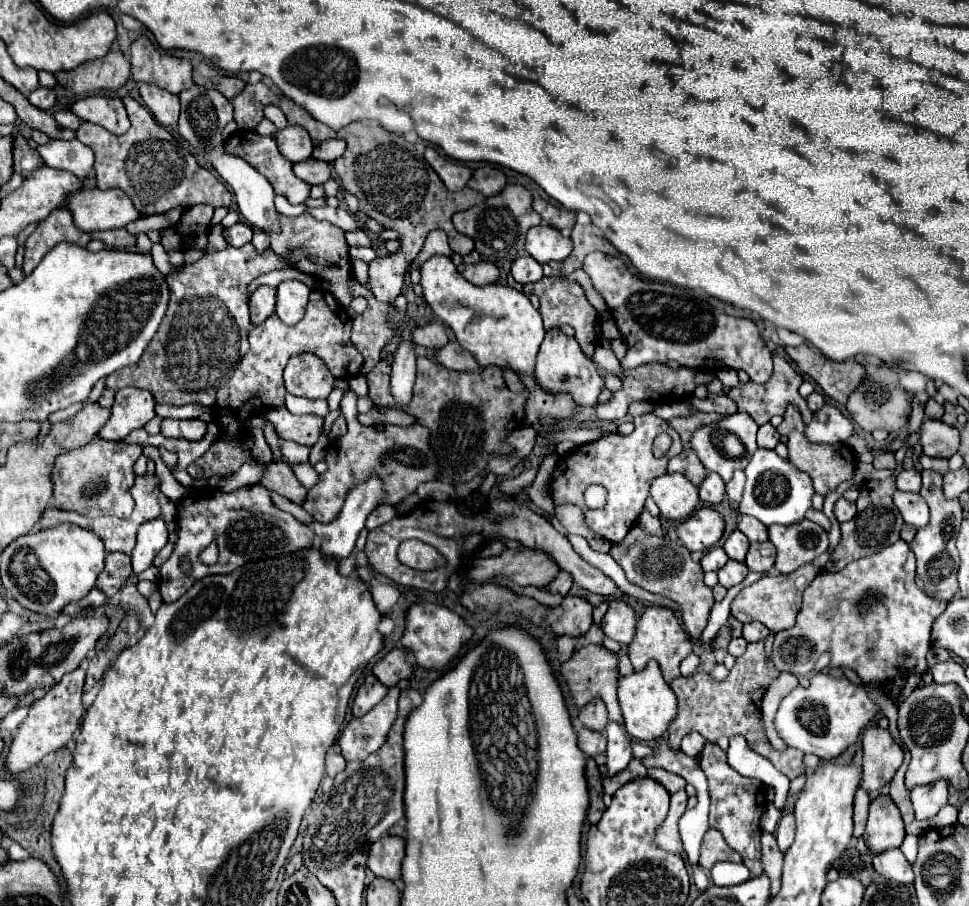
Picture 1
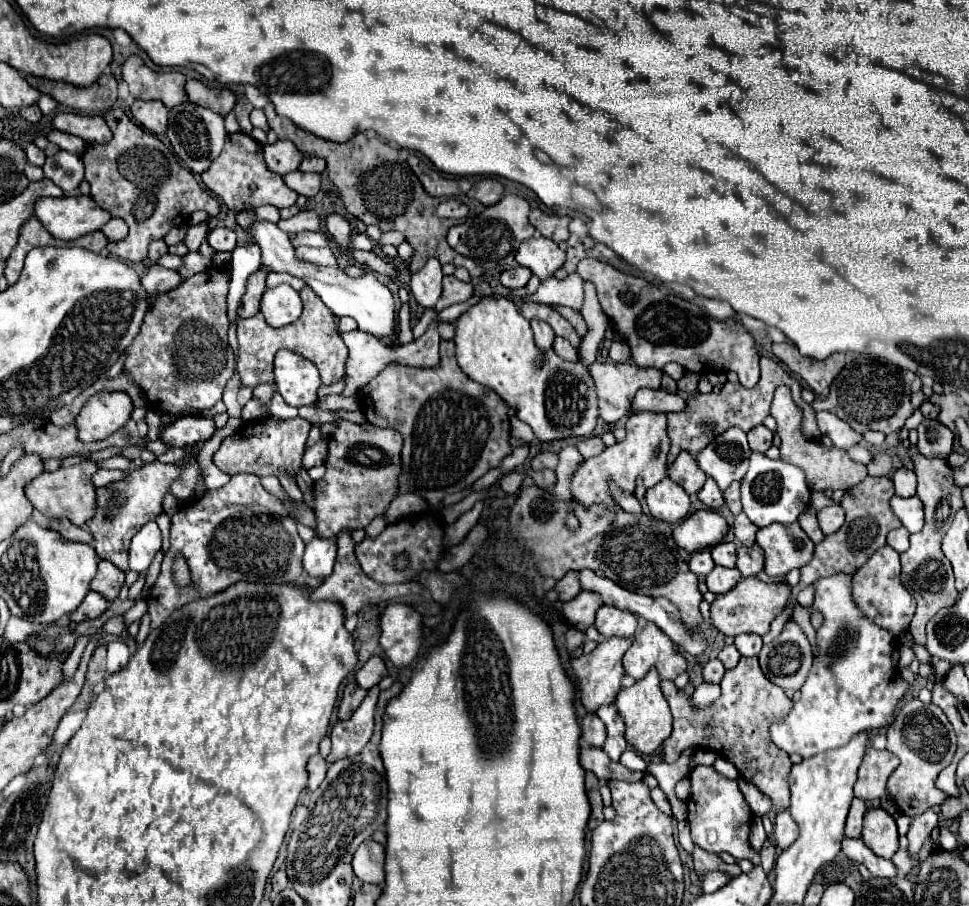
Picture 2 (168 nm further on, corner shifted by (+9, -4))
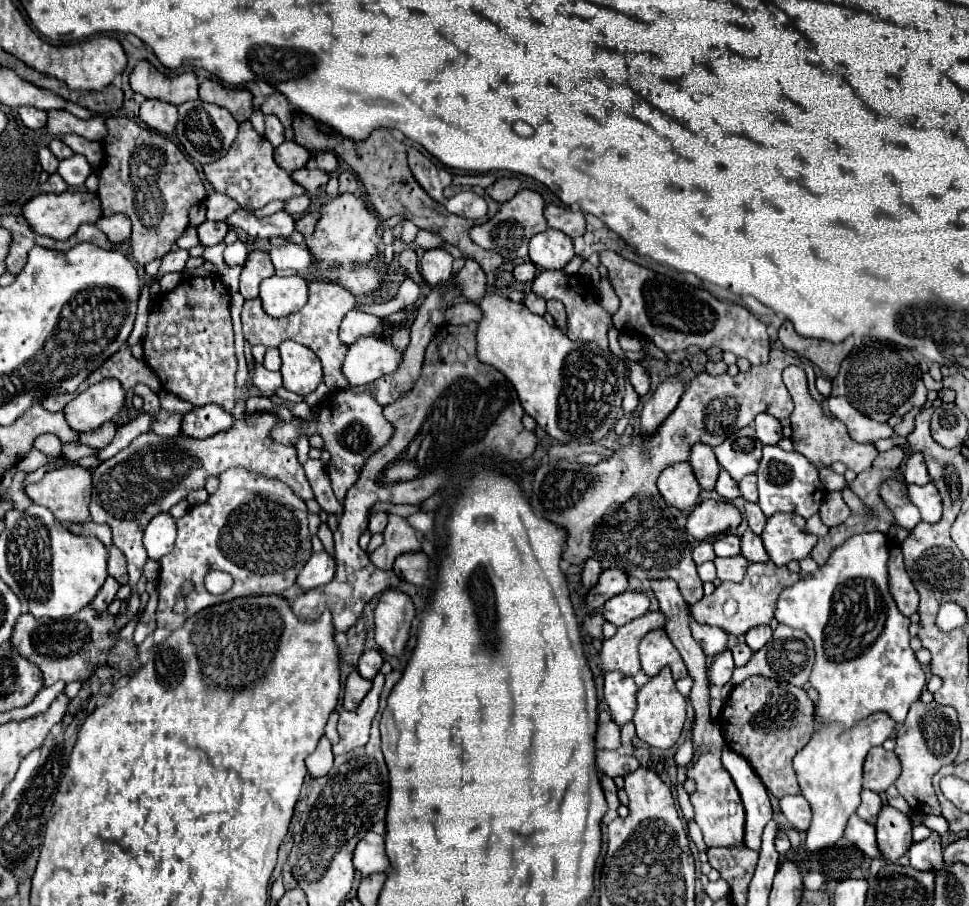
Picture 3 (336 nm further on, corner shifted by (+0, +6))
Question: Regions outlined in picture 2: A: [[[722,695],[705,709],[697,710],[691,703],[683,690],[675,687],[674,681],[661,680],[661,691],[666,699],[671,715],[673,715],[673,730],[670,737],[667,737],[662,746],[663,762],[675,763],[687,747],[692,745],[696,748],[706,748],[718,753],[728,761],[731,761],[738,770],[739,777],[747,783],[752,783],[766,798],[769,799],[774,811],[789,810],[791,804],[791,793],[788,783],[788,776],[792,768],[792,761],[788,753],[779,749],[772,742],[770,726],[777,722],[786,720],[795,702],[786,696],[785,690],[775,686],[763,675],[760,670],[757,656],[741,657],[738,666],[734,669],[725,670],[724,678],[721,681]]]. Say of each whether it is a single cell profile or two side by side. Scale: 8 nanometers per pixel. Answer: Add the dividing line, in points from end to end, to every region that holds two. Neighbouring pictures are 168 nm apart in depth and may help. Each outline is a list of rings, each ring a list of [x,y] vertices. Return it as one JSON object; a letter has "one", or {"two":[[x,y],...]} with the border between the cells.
{"A":"one"}

